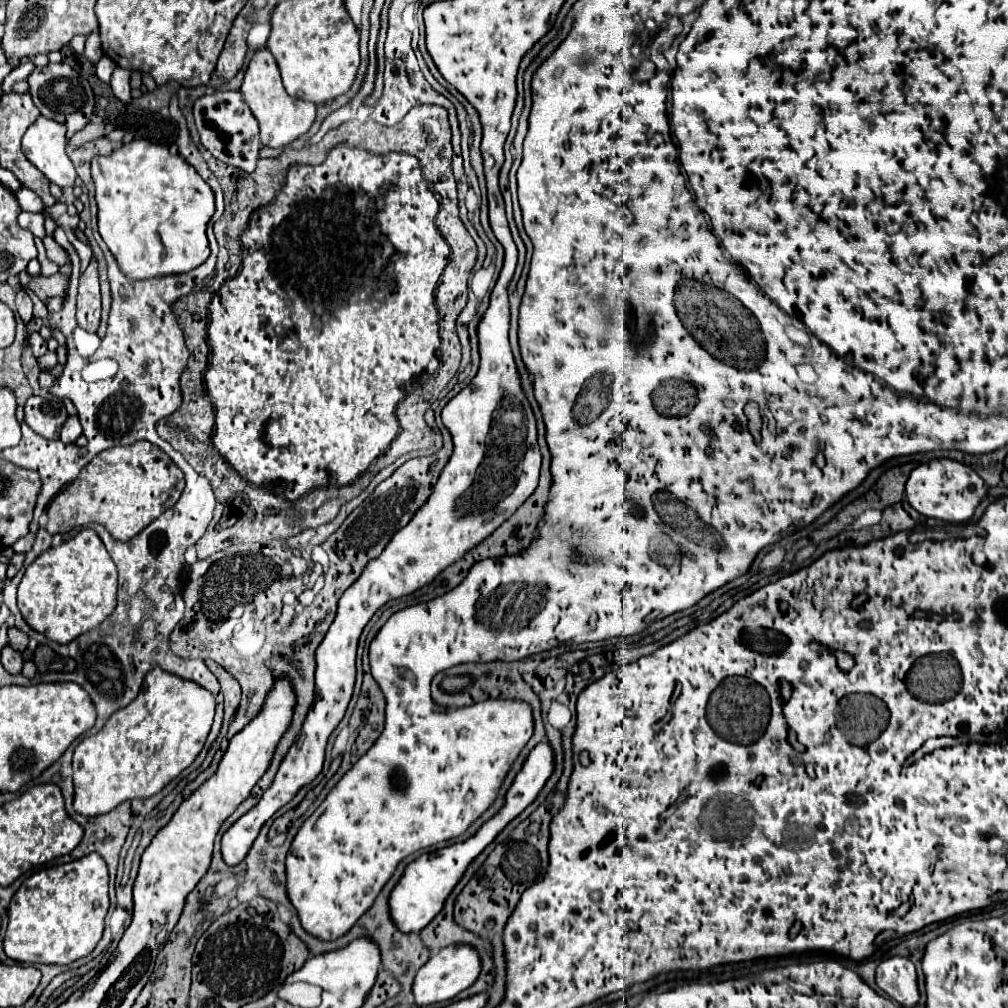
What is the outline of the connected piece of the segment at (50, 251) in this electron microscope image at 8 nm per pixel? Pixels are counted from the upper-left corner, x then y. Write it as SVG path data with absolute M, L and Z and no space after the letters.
M44 237L44 247L46 247L46 257L48 257L52 263L56 263L58 267L70 261L70 259L68 259L68 253L54 241L54 237Z

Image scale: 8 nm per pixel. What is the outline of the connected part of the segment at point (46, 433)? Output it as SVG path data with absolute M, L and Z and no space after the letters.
M52 393L32 395L24 405L24 421L32 431L46 439L58 439L68 411L62 399Z

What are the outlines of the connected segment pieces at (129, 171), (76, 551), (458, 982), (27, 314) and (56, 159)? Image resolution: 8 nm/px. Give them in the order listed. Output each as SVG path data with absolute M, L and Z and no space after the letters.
M134 139L120 149L114 149L110 155L94 157L92 179L96 185L100 235L126 277L150 279L186 273L208 259L210 247L206 239L206 225L214 215L214 193L196 169L180 155L172 155L168 147L156 145L148 139Z
M82 529L76 537L38 555L18 585L18 607L26 623L56 643L68 643L98 627L116 607L118 571L102 539L94 529Z
M448 945L446 949L440 949L436 955L430 957L426 965L420 967L416 979L414 979L414 999L418 1005L432 1005L442 1003L452 997L456 997L460 991L470 987L482 971L482 959L478 949L472 945Z
M20 291L16 295L16 307L18 307L18 313L20 313L24 325L28 325L32 321L32 299L24 291Z
M38 117L22 137L22 153L38 167L52 183L72 187L76 171L66 155L66 127Z

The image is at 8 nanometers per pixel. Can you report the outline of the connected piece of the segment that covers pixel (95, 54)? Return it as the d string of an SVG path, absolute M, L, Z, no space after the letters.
M96 29L96 31L92 31L92 33L88 35L84 55L86 55L92 63L98 63L98 59L104 55L104 53L102 53L102 49L100 49L100 31L98 31L98 29Z

